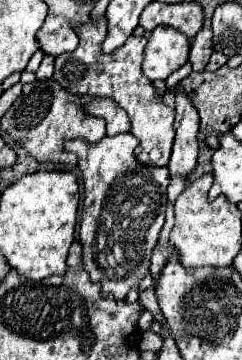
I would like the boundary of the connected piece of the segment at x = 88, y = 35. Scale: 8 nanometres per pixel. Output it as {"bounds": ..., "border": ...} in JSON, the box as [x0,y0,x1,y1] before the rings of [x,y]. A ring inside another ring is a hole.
{"bounds":[54,18,174,166],"border":[[[106,18],[100,20],[86,20],[84,24],[76,24],[74,30],[78,32],[80,44],[72,54],[62,54],[56,58],[54,64],[54,80],[68,88],[72,94],[90,94],[116,100],[130,116],[132,134],[140,140],[136,148],[138,160],[150,166],[168,166],[172,142],[174,142],[174,108],[162,102],[162,96],[156,92],[152,82],[142,74],[142,58],[146,38],[130,36],[124,46],[116,48],[110,54],[102,52],[102,40],[106,36]]]}

